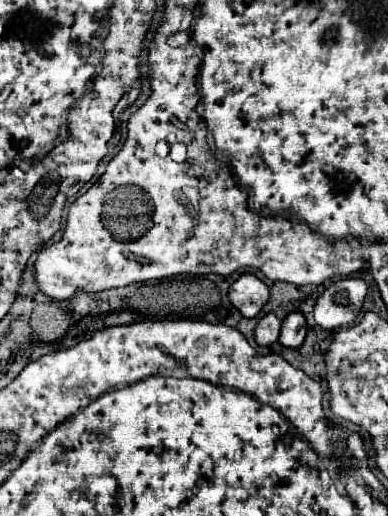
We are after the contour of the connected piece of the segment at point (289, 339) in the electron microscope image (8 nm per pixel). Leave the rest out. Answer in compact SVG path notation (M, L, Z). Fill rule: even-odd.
M291 312L283 322L281 322L281 334L279 342L287 348L299 348L305 340L305 316L301 312Z

